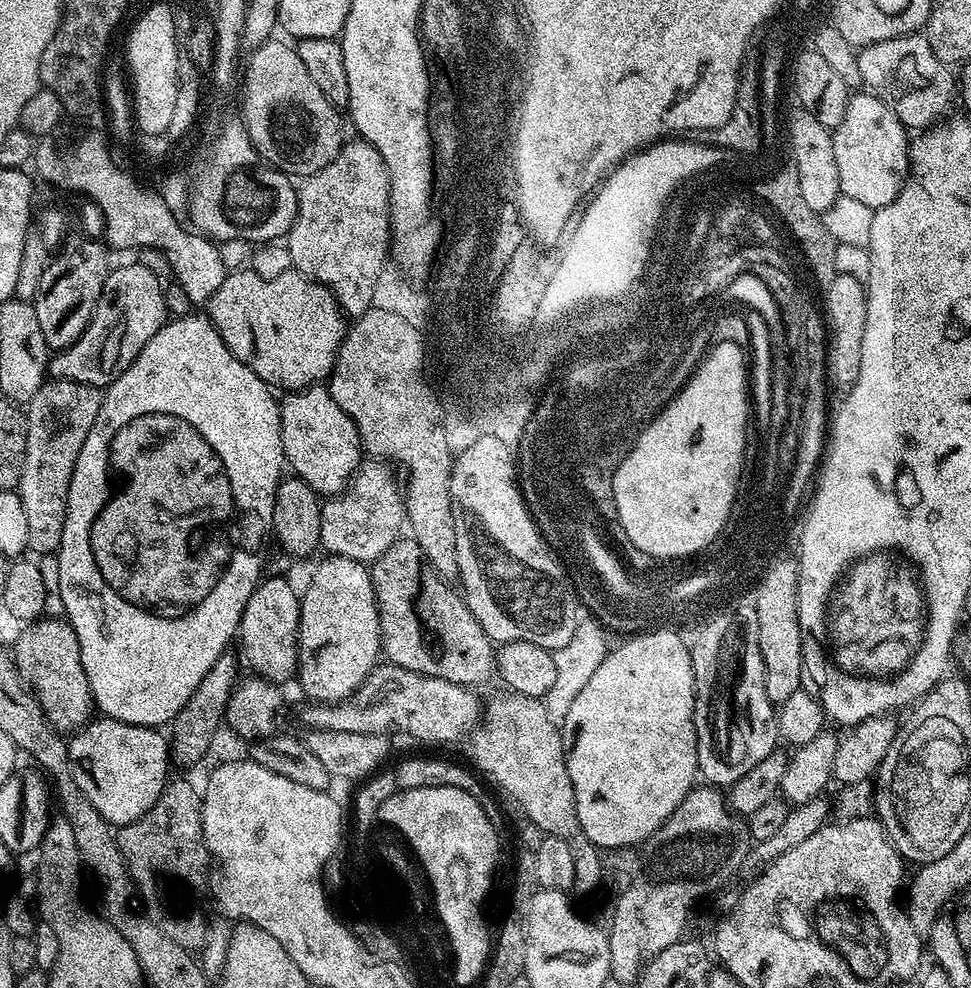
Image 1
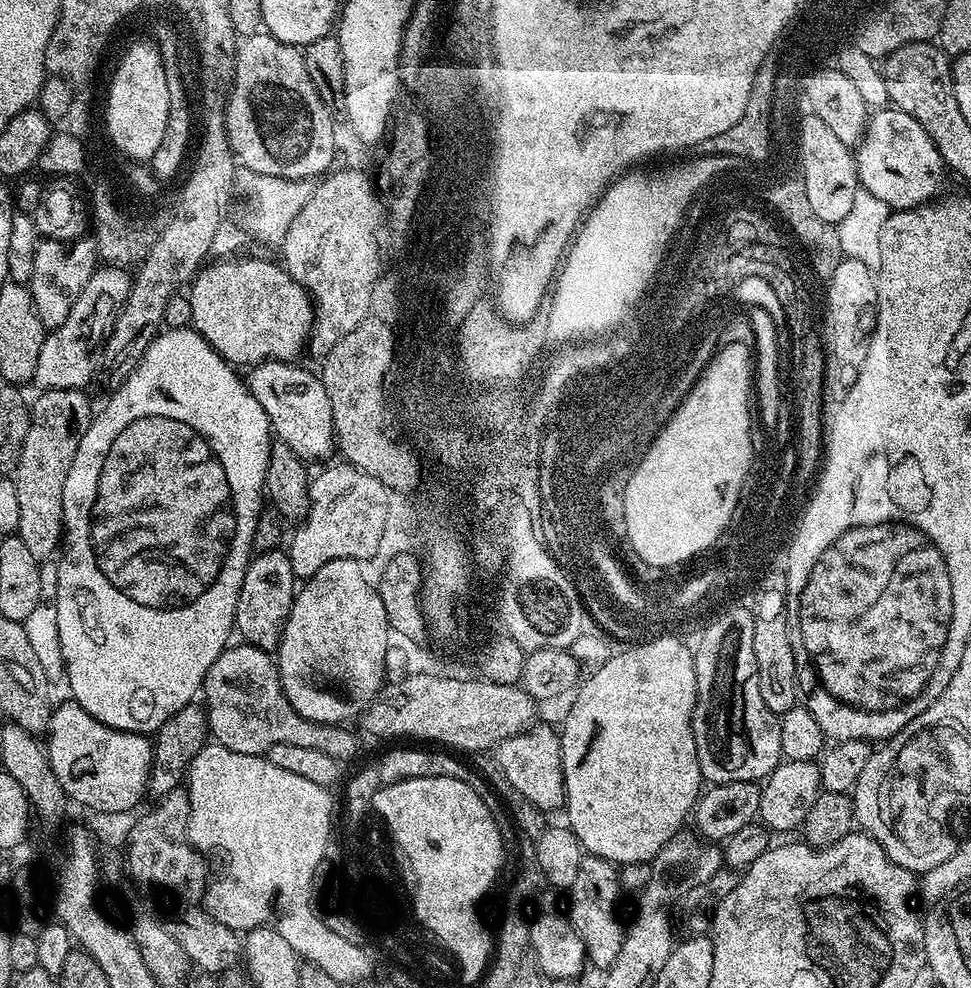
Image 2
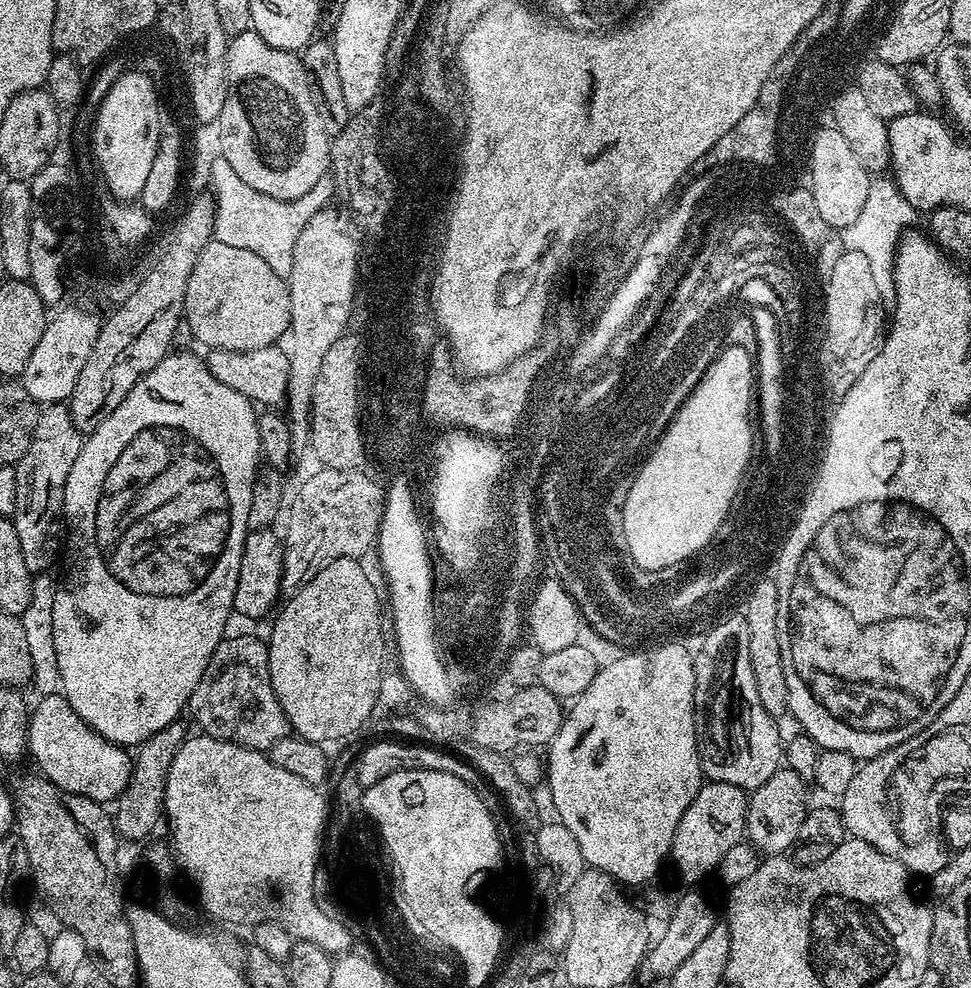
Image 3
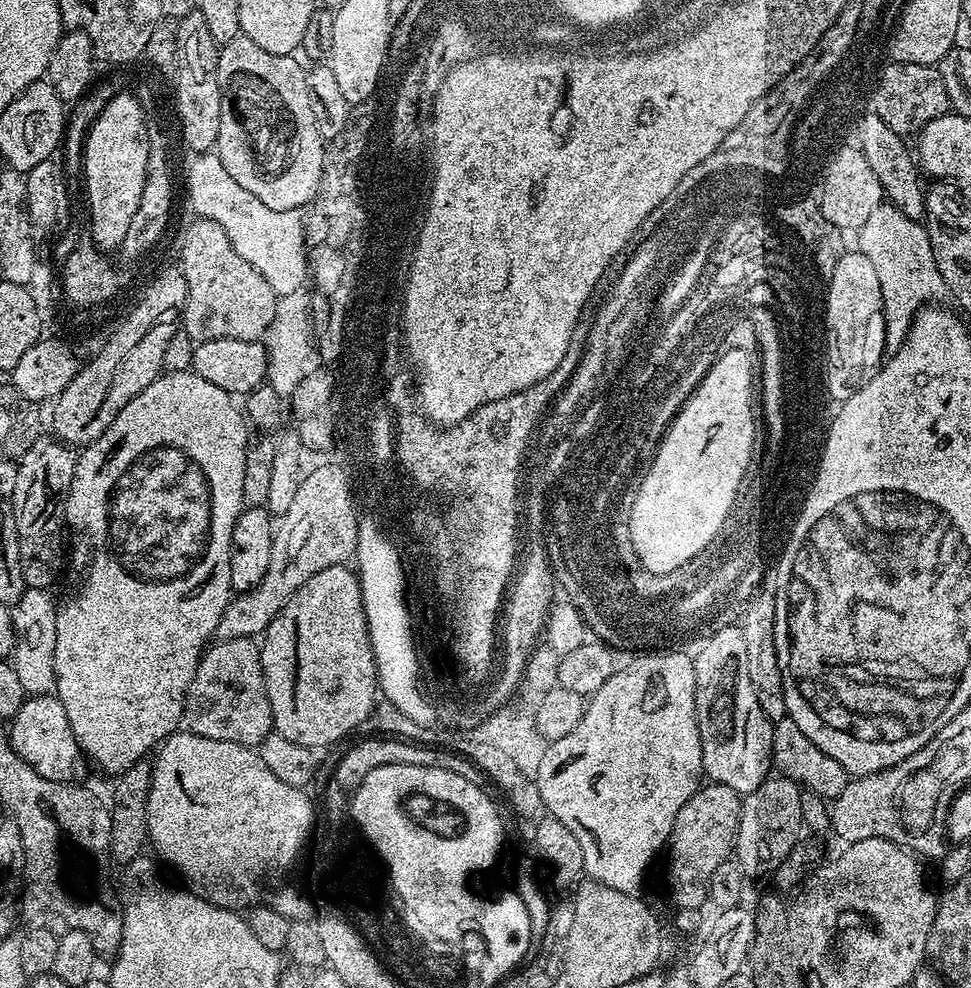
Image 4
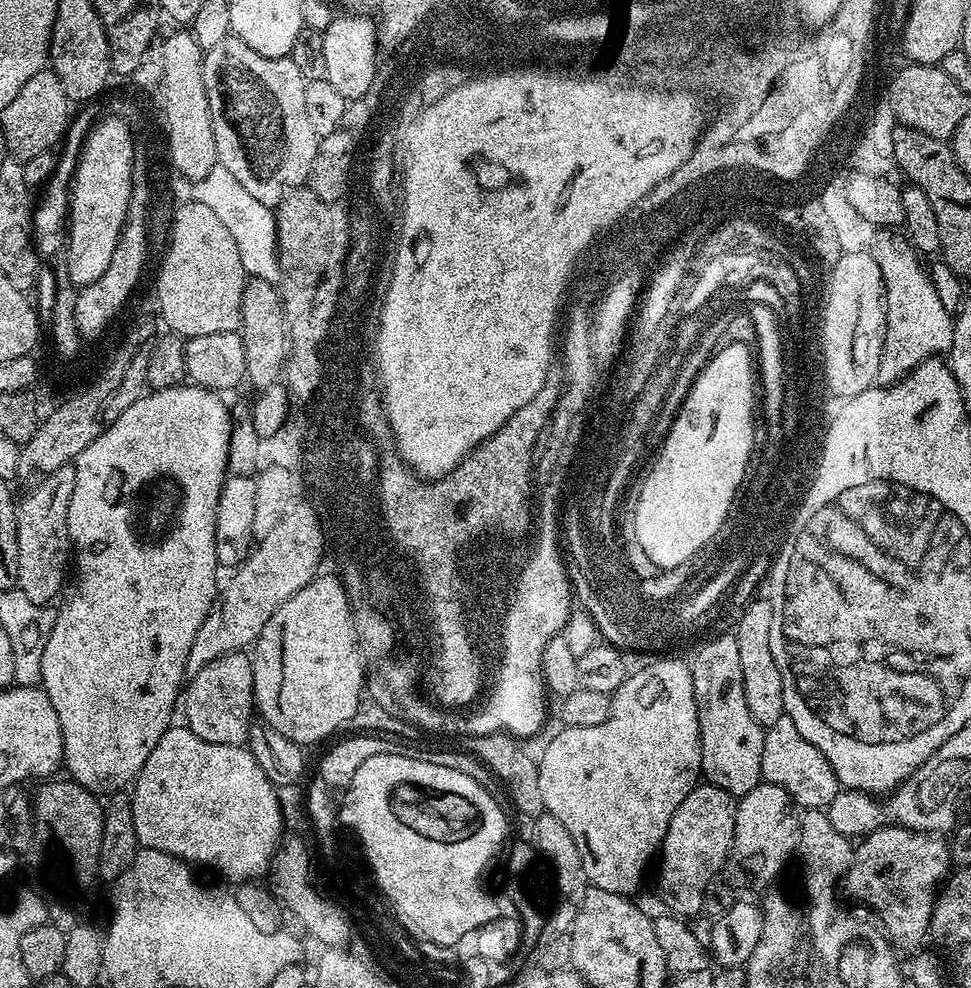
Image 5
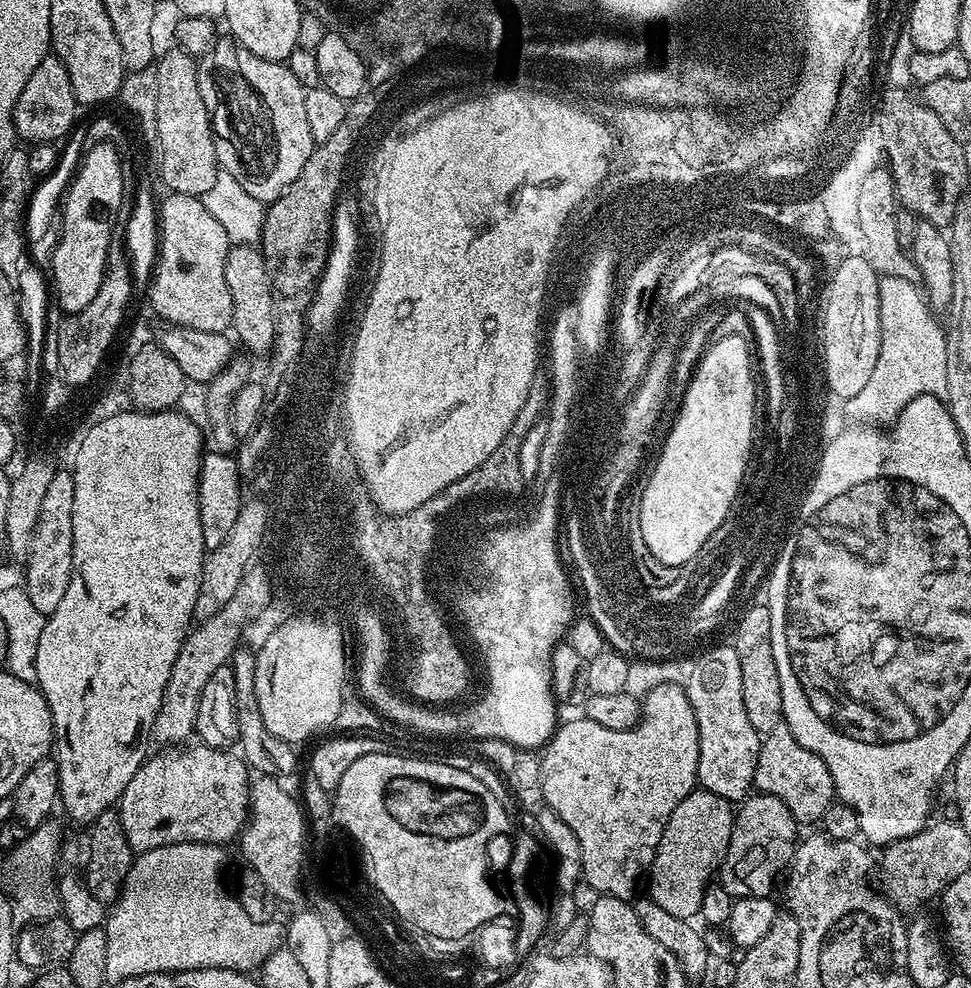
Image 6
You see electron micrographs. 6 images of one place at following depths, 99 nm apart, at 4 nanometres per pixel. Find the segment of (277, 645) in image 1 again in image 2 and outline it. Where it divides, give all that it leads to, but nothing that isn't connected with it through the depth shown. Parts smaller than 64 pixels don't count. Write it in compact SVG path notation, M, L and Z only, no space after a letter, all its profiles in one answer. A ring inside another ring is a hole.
M287 551L261 552L248 561L246 578L238 594L235 631L245 644L265 650L275 649L284 632L284 622L288 619L292 602L296 599L298 580L292 571L292 560Z

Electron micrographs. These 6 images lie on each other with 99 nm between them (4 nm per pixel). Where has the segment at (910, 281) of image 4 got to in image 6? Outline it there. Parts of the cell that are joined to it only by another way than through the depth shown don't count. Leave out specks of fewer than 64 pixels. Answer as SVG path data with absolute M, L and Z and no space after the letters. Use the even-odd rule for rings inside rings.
M880 277L880 329L882 330L882 346L878 354L878 362L874 362L874 370L870 378L858 394L849 398L852 412L856 416L868 416L865 425L888 426L897 420L900 411L914 398L943 393L946 386L946 328L936 321L937 313L928 303L923 291L915 283L904 278Z

